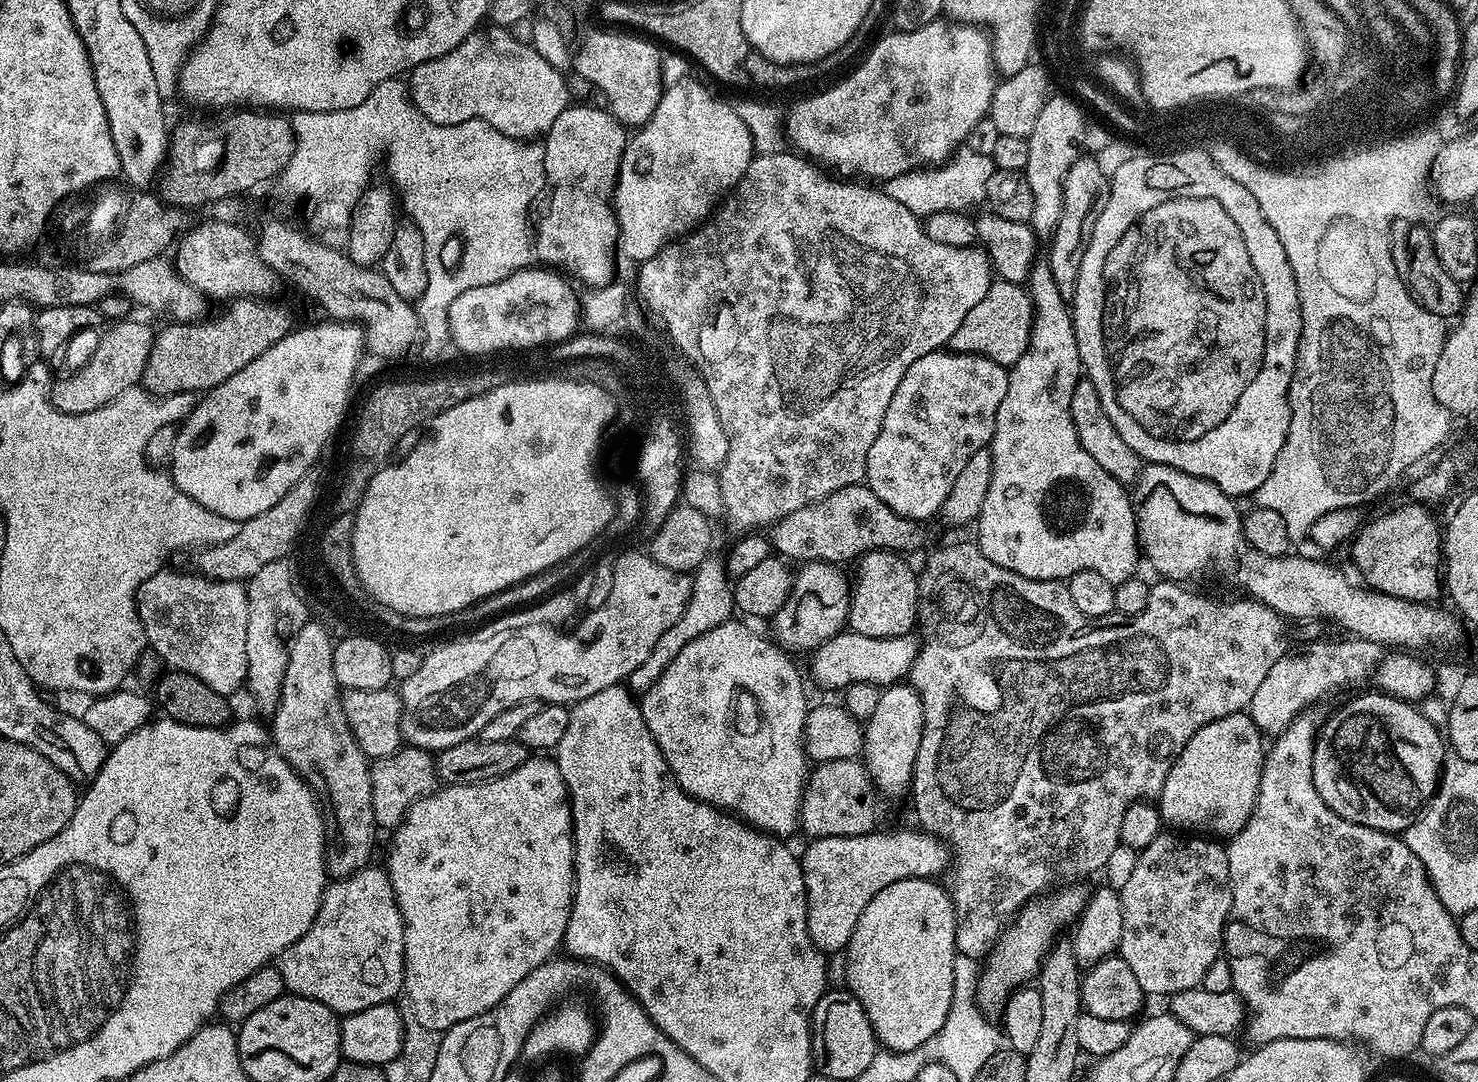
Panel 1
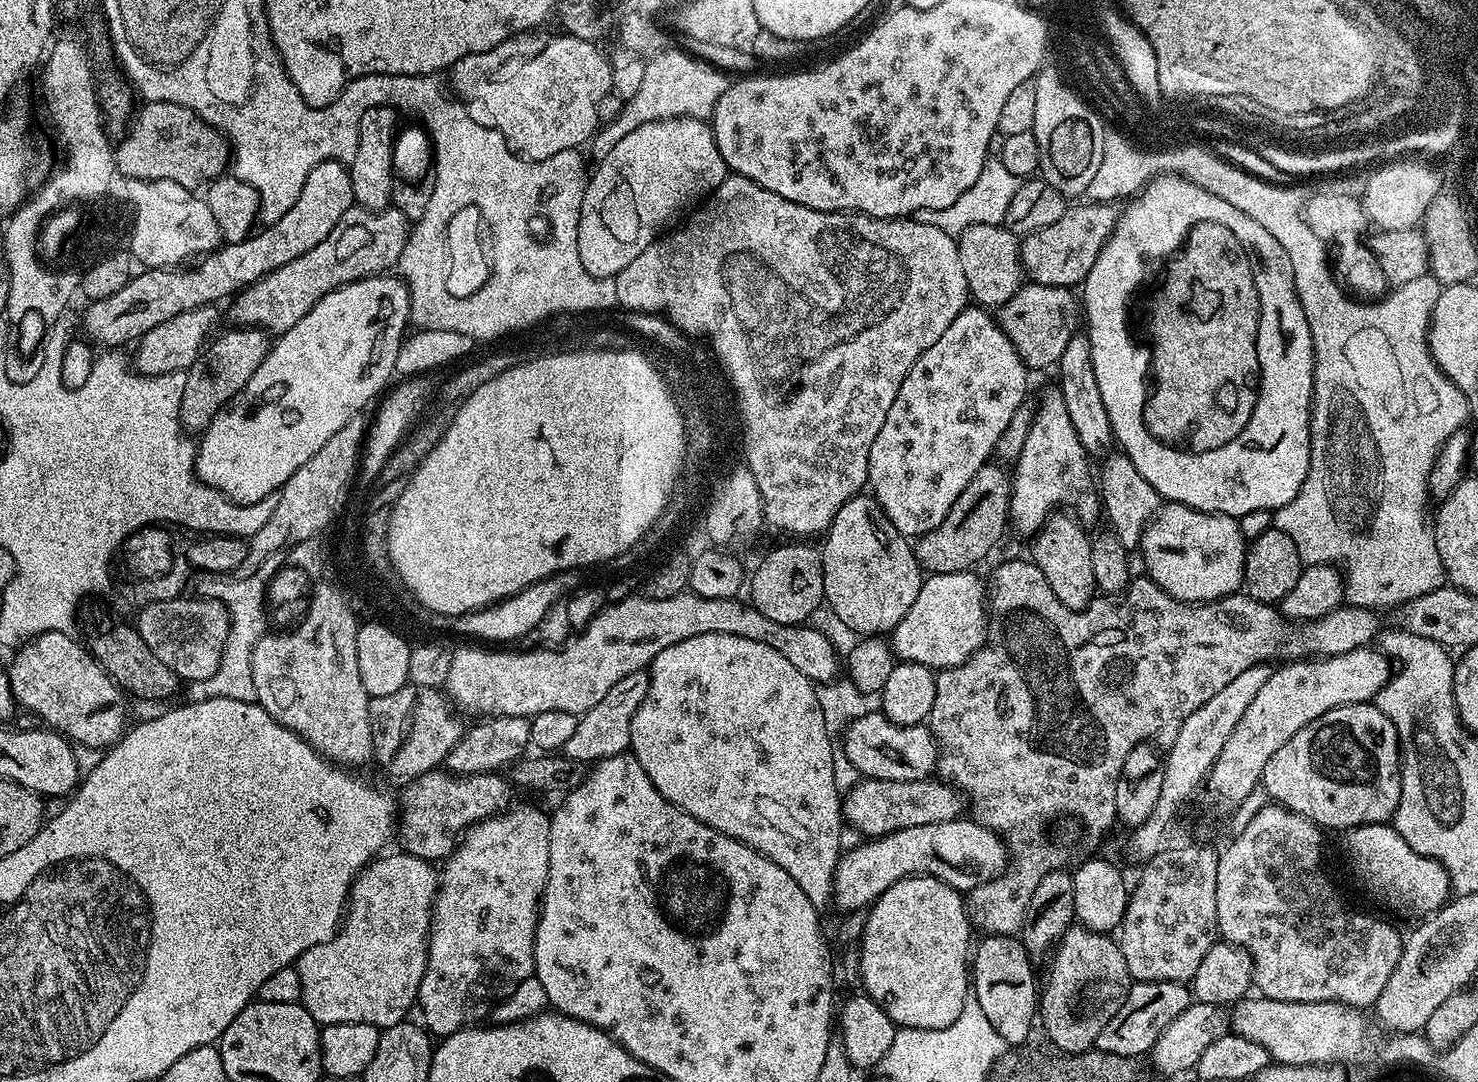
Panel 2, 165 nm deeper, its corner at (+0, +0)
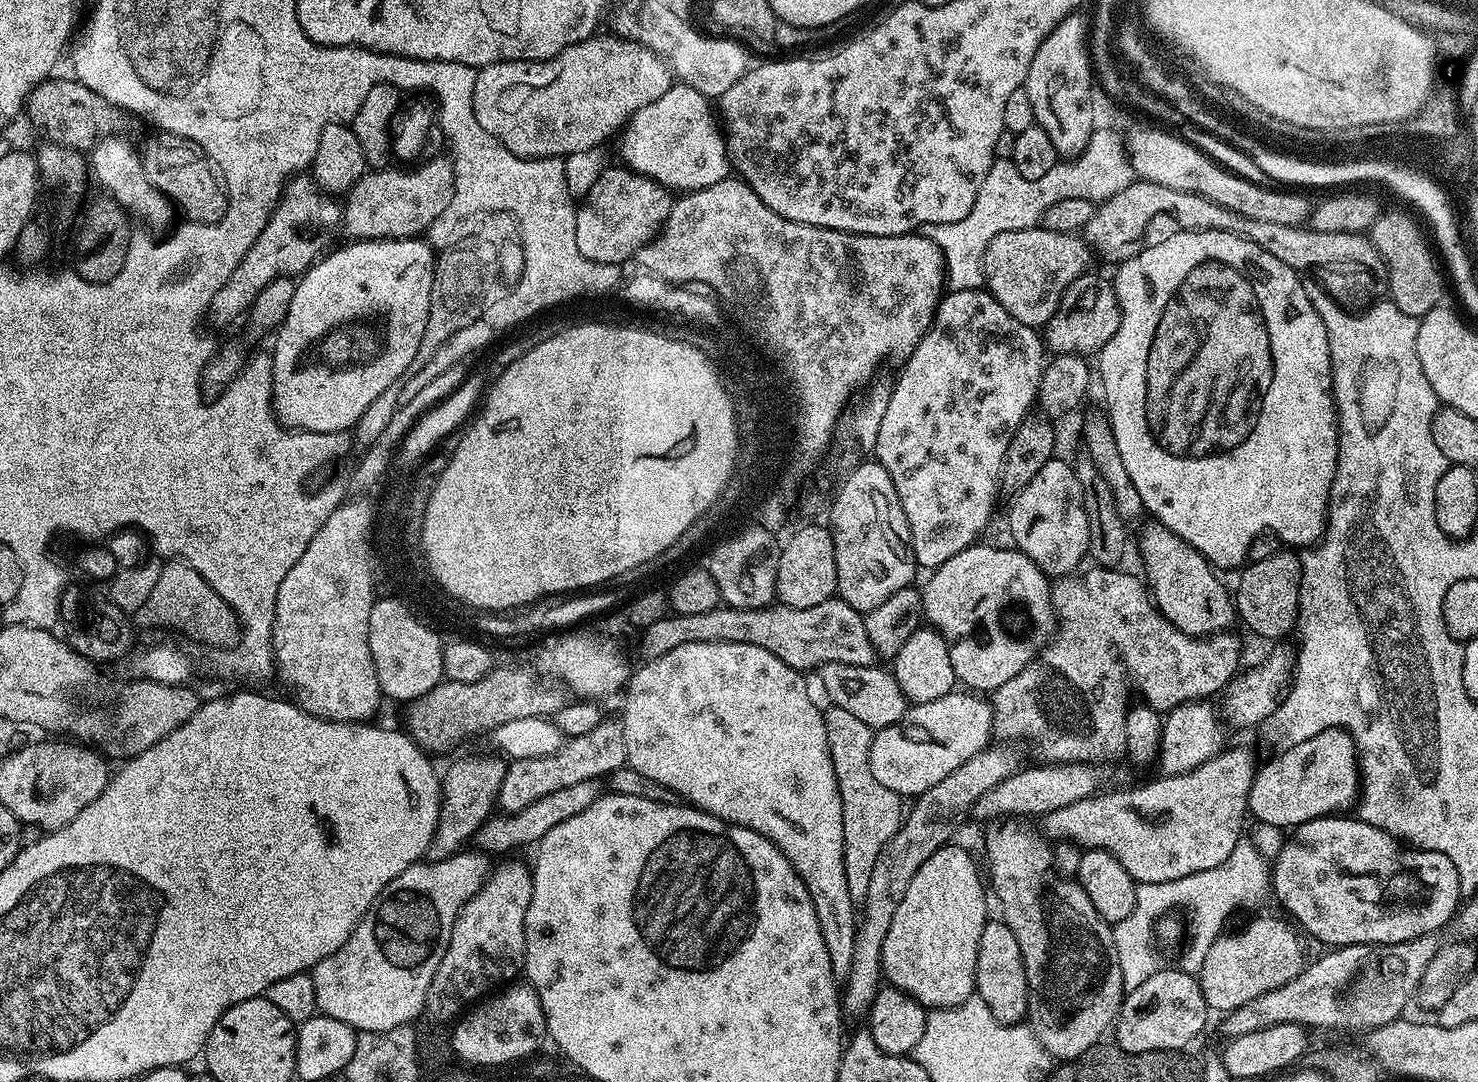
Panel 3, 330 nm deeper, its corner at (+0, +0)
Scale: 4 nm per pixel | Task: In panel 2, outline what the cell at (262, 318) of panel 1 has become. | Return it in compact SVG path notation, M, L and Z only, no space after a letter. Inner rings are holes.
M354 206L346 210L342 218L338 218L338 226L334 226L334 230L330 230L330 234L322 238L322 242L318 242L314 250L306 250L306 254L294 258L294 262L286 262L286 266L266 274L250 287L237 292L231 301L231 304L233 303L231 323L236 326L263 328L269 334L290 330L290 326L298 326L298 322L302 322L302 318L306 318L306 314L310 314L310 310L314 310L314 306L326 294L355 280L367 276L379 276L395 269L399 265L402 250L408 245L409 235L410 221L406 218L406 214L402 214L400 207L389 206L380 212L372 212L369 208Z

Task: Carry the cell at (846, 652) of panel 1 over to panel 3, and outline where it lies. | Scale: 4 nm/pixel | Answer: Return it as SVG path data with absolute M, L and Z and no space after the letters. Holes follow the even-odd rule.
M984 543L971 544L966 550L954 554L954 558L950 558L950 562L942 562L942 566L935 568L929 575L932 577L929 578L928 585L923 585L922 588L924 594L924 620L942 634L950 654L950 666L954 666L954 674L957 681L965 689L971 690L976 694L991 694L995 692L998 686L1010 682L1010 678L1014 678L1014 674L1018 674L1033 658L1040 655L1042 649L1048 647L1049 640L1057 635L1058 632L1058 621L1056 619L1056 611L1052 605L1052 584L1049 576L1025 552L1021 552L1012 546L995 548L992 544Z

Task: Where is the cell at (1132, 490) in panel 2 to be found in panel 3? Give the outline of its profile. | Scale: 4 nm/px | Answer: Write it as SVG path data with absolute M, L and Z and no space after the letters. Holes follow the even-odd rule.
M1148 522L1148 525L1140 532L1140 560L1144 563L1143 579L1146 581L1150 595L1160 613L1178 630L1182 630L1191 636L1213 636L1216 632L1226 632L1237 623L1236 605L1233 593L1219 580L1217 569L1209 564L1208 560L1190 546L1174 530L1170 530L1164 524Z

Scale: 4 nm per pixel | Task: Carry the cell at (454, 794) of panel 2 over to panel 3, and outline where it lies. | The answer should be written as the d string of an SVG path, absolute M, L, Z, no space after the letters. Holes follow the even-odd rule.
M587 780L577 782L574 786L566 786L566 790L554 790L554 794L546 794L546 798L540 798L538 802L530 802L526 810L493 814L477 830L474 837L475 847L485 854L493 854L492 852L512 852L515 848L526 847L527 844L535 846L540 843L543 836L550 834L550 830L554 830L554 826L558 826L558 822L566 822L566 818L574 818L574 814L582 814L582 810L586 810L601 795L601 781Z

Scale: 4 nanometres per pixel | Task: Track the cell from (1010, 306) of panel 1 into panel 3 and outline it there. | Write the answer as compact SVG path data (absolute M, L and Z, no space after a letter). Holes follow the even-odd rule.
M1085 274L1079 276L1065 291L1058 310L1042 329L1042 339L1049 353L1061 356L1091 357L1098 354L1114 338L1120 325L1120 303L1116 297L1116 286L1104 276Z

